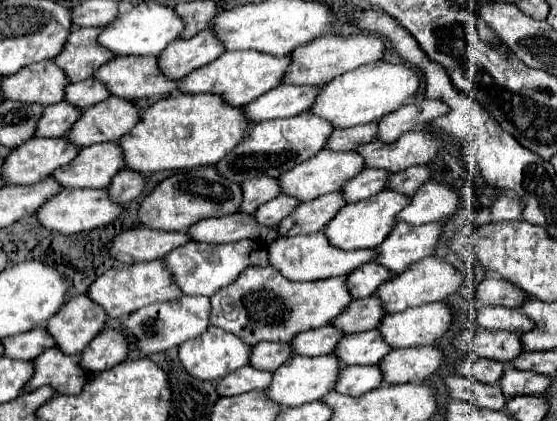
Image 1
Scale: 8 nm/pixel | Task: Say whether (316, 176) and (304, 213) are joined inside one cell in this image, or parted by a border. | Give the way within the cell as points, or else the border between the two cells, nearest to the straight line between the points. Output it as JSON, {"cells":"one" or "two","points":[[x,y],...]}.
{"cells":"two","points":[[299,204],[307,203],[312,199],[317,199],[318,197],[327,195],[328,193],[334,193],[334,191],[341,190]]}

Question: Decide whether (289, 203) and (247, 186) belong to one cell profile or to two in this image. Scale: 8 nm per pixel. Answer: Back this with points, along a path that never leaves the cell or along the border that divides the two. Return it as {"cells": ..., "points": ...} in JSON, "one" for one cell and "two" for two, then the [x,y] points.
{"cells":"two","points":[[253,215],[256,212],[256,209],[260,207],[260,205],[263,205],[264,203],[267,203],[268,201],[275,199],[279,194],[281,194]]}

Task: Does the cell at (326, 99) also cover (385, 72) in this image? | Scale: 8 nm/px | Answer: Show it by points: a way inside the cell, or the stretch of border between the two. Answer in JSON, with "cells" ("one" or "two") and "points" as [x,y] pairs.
{"cells":"one","points":[[362,91],[375,77]]}

